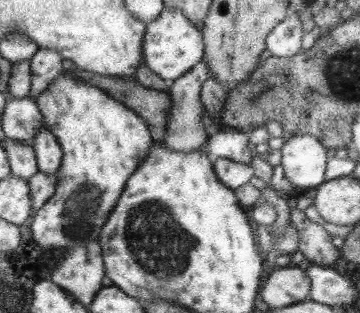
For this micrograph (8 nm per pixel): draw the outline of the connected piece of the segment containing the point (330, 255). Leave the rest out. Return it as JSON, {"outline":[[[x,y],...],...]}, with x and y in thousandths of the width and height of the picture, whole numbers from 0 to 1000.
{"outline":[[[814,671],[806,700],[828,744],[825,802],[853,831],[850,847],[869,853],[928,847],[947,818],[919,780],[922,754],[892,719],[864,709],[831,671]]]}

